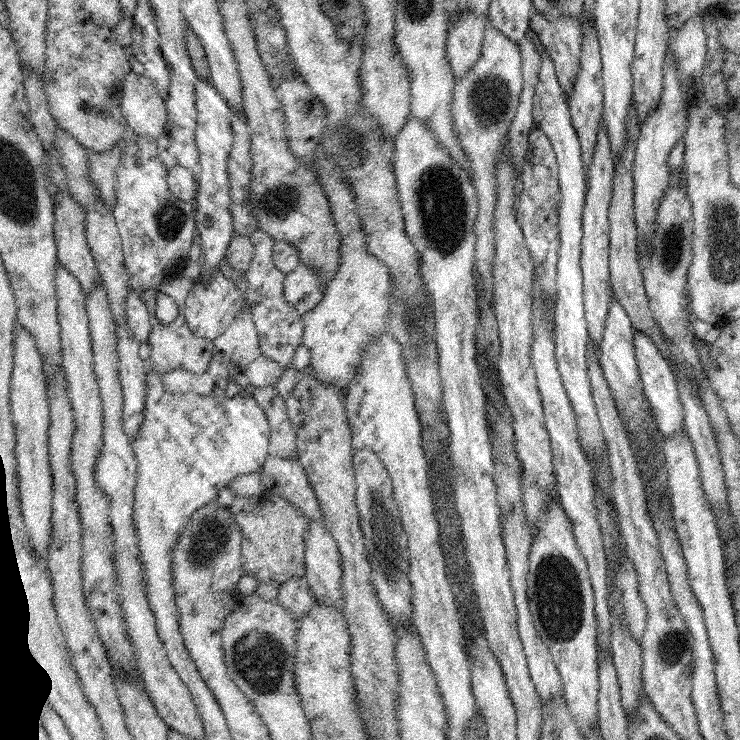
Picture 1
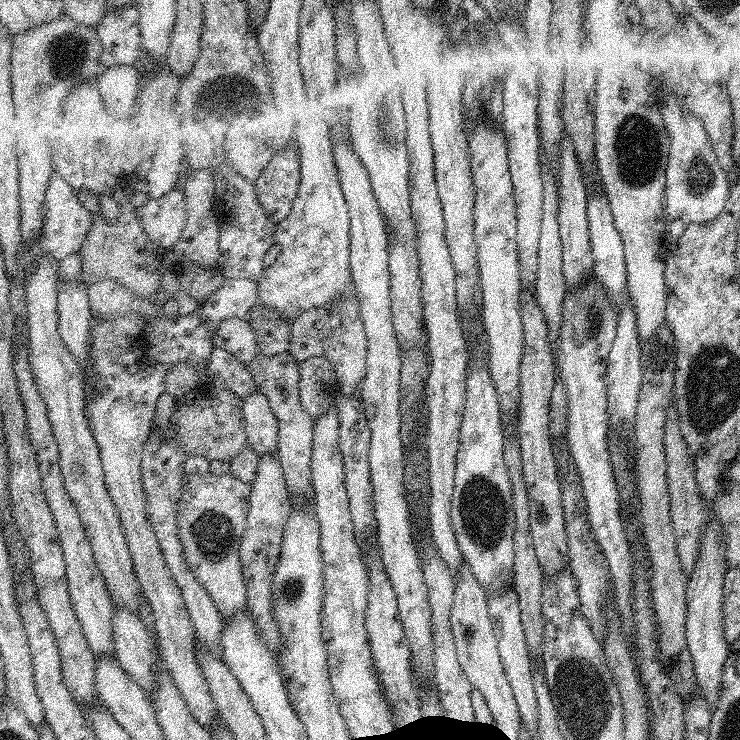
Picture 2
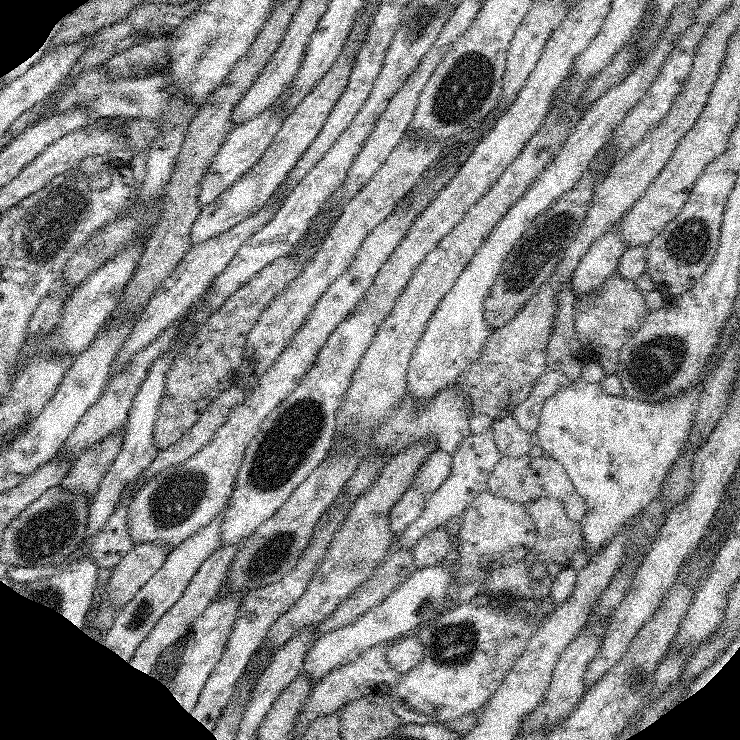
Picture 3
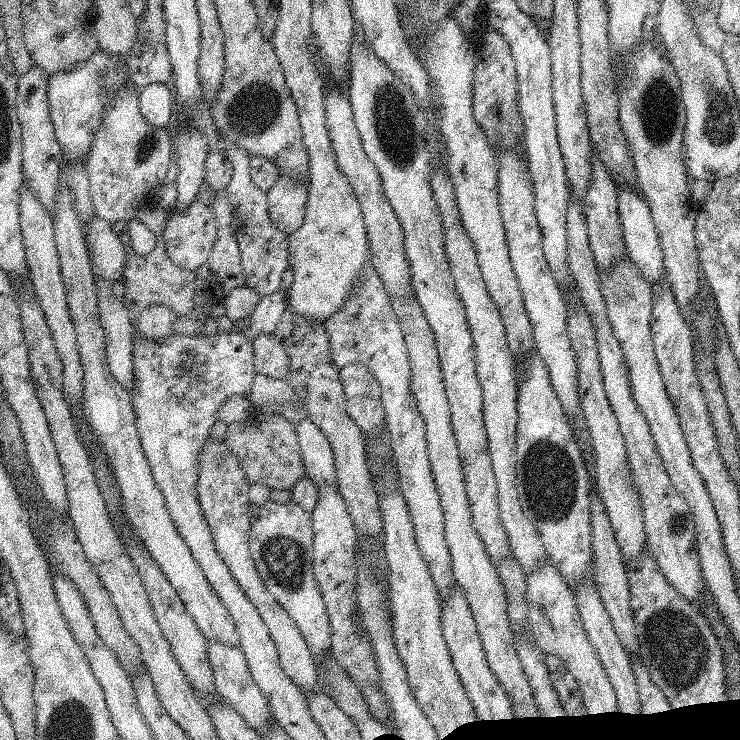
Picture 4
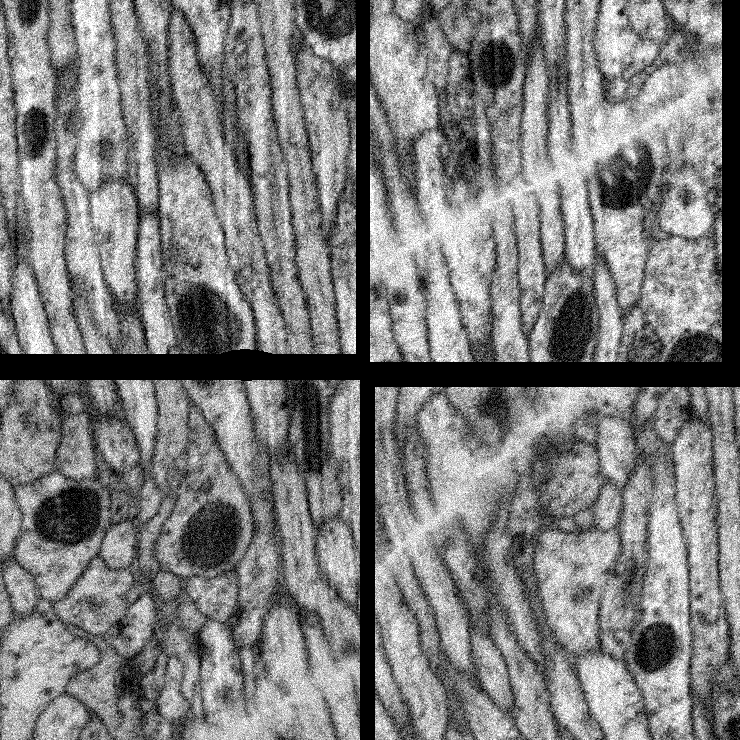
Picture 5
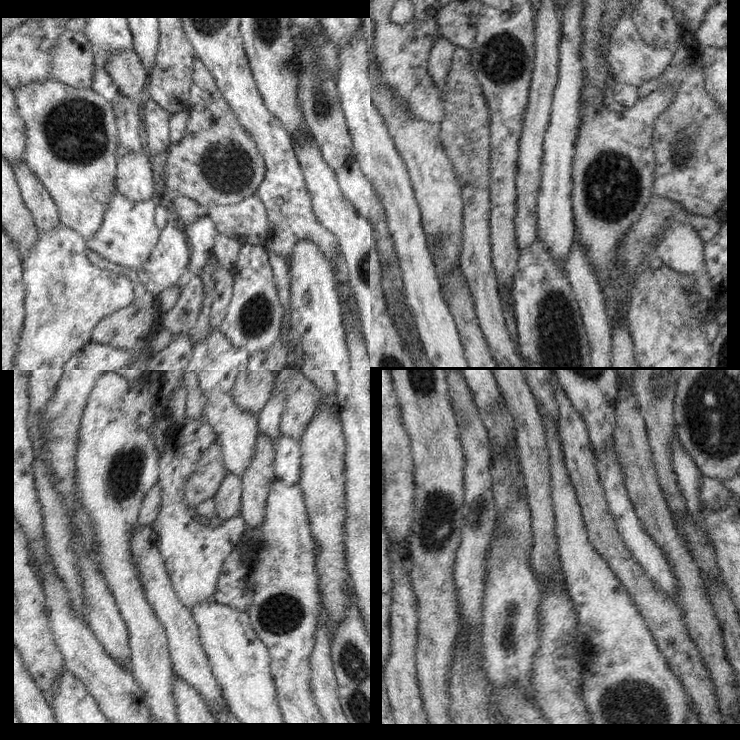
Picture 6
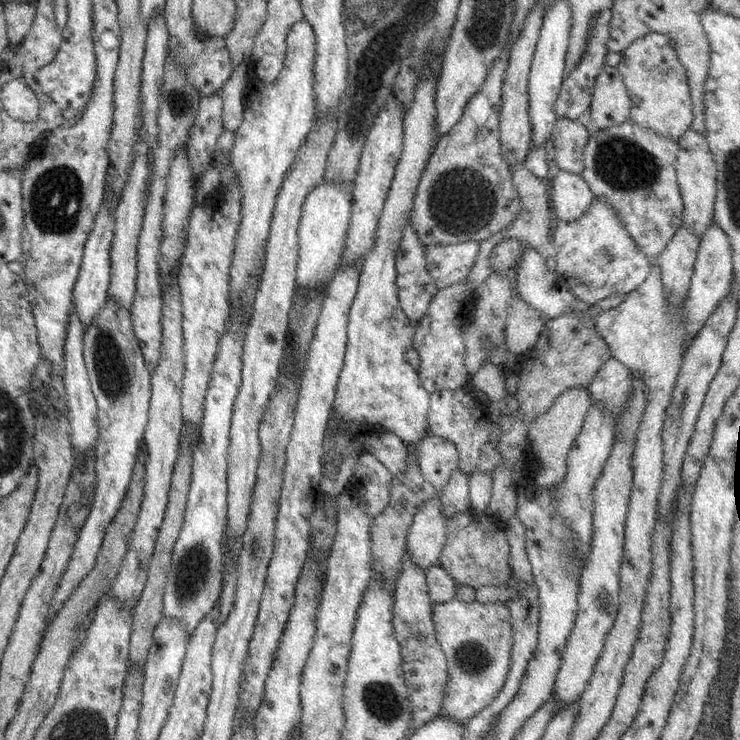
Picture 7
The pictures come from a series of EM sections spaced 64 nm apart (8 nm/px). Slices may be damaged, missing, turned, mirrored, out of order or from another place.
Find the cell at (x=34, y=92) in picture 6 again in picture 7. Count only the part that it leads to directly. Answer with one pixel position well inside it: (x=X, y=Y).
(x=629, y=167)

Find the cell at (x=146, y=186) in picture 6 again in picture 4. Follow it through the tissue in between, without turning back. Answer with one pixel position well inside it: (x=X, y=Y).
(x=157, y=103)

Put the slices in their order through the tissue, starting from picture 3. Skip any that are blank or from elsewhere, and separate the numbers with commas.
3, 1, 4, 2, 7, 5, 6

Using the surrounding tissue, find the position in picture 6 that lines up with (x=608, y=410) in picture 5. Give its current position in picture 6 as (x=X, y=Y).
(x=241, y=408)

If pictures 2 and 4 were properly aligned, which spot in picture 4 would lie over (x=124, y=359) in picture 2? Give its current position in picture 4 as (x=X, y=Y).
(x=174, y=391)

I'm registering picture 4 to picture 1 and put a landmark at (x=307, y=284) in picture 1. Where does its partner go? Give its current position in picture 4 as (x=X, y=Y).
(x=286, y=205)

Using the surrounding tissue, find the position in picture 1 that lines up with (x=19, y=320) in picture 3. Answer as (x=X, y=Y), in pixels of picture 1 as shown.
(x=693, y=133)

